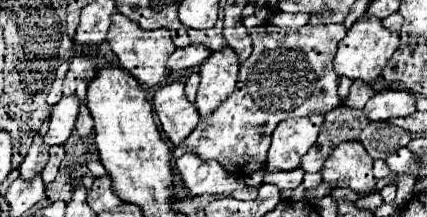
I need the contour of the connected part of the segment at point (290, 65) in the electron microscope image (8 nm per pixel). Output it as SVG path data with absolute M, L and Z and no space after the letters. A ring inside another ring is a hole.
M263 23L251 29L253 53L243 61L237 87L209 117L201 117L193 133L177 147L175 157L183 153L197 153L201 159L217 159L225 171L247 177L263 169L271 133L279 121L291 115L327 113L345 103L353 109L363 109L367 99L375 95L371 85L355 81L351 93L341 99L337 95L339 77L333 71L333 57L337 43L345 37L343 25L305 25L301 29L281 29L273 23Z

